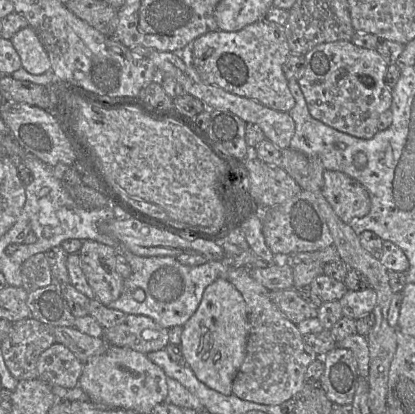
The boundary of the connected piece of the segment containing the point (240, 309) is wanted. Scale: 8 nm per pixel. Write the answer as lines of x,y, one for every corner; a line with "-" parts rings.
217,278
206,287
198,308
182,327
180,347
187,365
209,388
231,395
249,335
247,306
242,294
226,278

